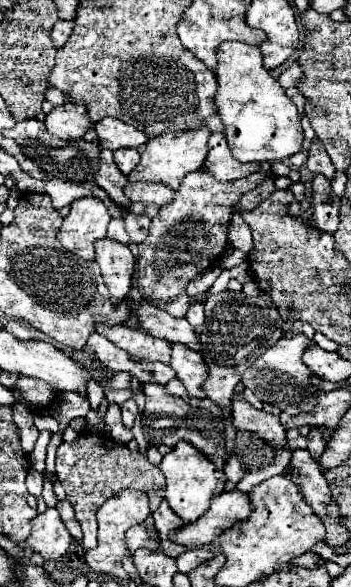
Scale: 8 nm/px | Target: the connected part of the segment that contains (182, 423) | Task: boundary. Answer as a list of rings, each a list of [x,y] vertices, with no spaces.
[[[145,384],[145,398],[147,398],[147,404],[141,414],[141,424],[145,426],[145,436],[147,436],[149,444],[165,444],[165,446],[173,448],[177,442],[187,440],[189,444],[193,444],[195,448],[205,452],[217,470],[223,468],[227,450],[225,450],[223,420],[219,416],[215,416],[213,412],[209,412],[205,408],[187,404],[181,398],[167,394],[165,388],[159,384]]]

